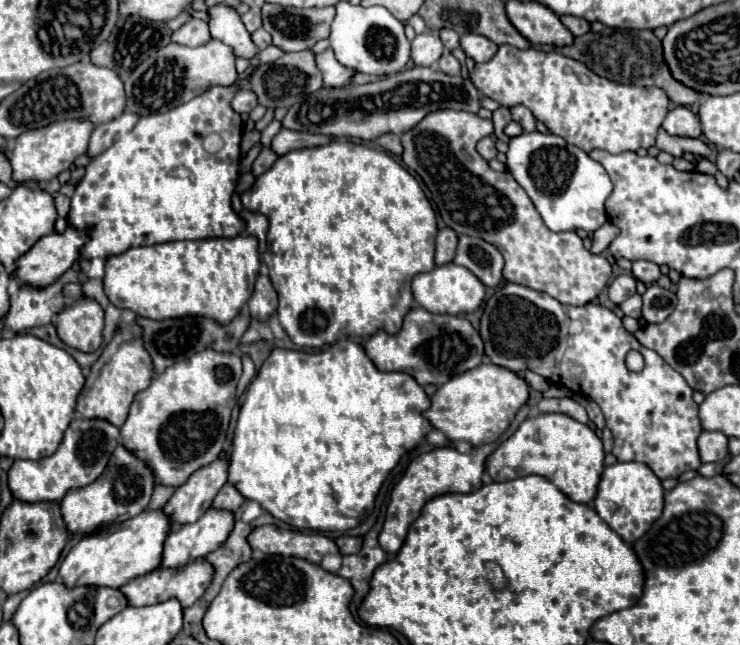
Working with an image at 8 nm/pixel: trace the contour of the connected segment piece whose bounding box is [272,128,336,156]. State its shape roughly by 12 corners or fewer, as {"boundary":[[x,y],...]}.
{"boundary":[[282,128],[272,140],[276,154],[324,146],[336,138]]}

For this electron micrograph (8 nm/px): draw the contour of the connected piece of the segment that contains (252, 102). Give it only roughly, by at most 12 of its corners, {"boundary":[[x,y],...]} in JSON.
{"boundary":[[240,90],[232,100],[238,114],[248,114],[258,106],[252,90]]}

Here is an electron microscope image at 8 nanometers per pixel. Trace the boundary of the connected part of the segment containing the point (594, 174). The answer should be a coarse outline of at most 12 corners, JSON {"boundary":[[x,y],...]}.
{"boundary":[[560,136],[510,138],[508,172],[550,230],[608,222],[602,164]]}

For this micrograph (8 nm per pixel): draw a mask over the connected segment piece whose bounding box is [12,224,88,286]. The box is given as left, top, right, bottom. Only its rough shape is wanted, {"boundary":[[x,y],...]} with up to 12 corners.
{"boundary":[[68,224],[20,262],[12,278],[48,286],[80,258],[86,230]]}

